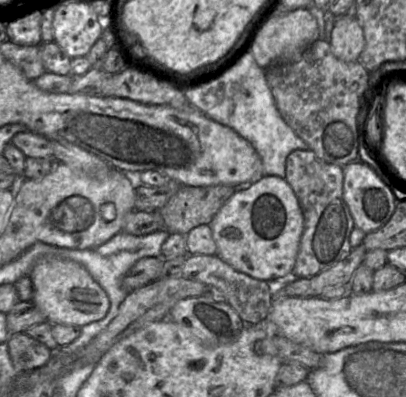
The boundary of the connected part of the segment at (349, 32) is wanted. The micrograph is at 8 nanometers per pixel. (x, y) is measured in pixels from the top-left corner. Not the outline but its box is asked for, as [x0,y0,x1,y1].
[330,16,365,62]

